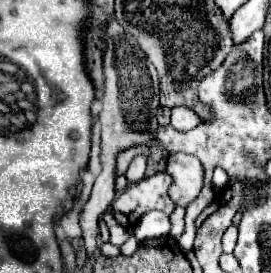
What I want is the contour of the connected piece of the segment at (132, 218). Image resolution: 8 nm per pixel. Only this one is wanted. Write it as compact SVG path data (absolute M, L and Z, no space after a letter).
M166 172L144 178L138 184L130 184L126 192L112 202L114 218L118 220L120 226L130 228L148 210L160 210L170 216L176 204L170 200L168 188L170 188L170 176Z

